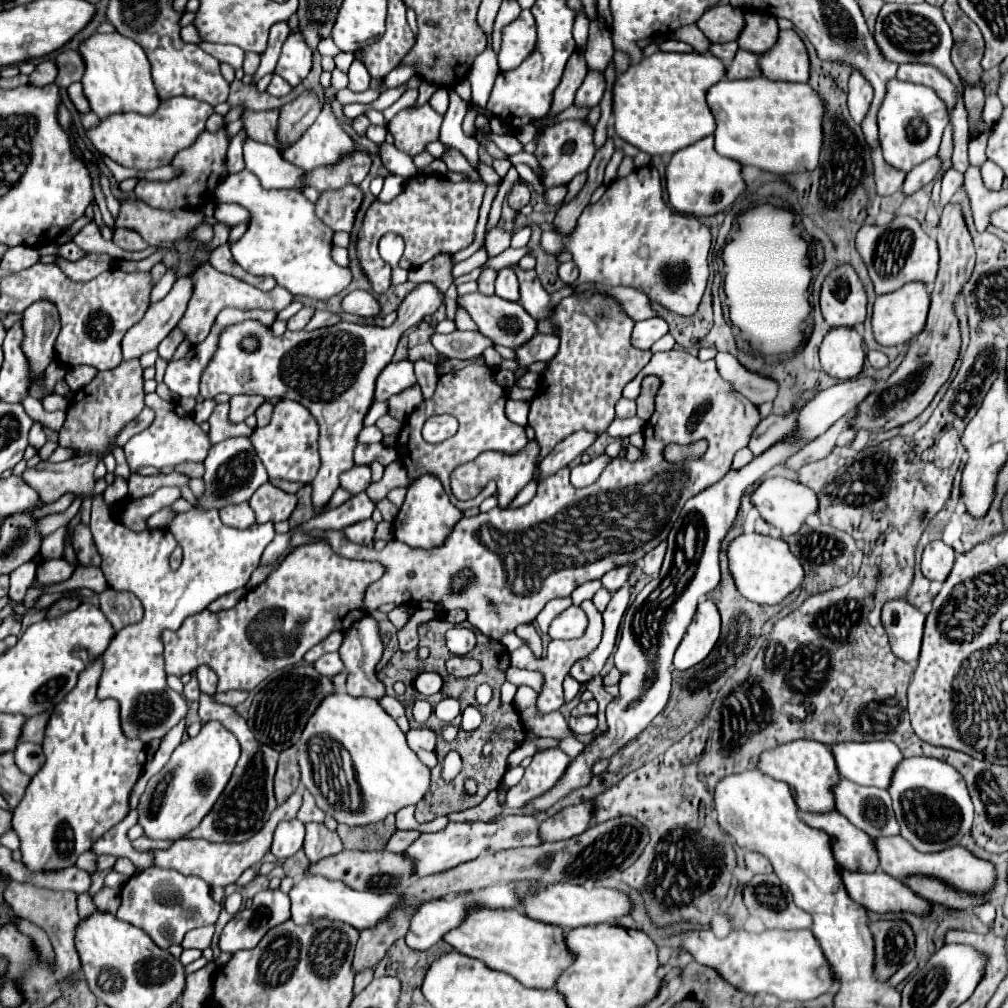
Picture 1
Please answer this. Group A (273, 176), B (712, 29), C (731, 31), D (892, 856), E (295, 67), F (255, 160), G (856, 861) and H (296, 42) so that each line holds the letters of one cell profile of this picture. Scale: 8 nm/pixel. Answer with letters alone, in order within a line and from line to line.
A F
B C
D
E H
G

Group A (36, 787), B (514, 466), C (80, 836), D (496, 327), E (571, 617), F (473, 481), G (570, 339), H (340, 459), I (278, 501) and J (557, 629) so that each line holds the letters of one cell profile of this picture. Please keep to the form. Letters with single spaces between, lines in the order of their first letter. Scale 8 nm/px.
A C
B F
D
E J
G
H
I

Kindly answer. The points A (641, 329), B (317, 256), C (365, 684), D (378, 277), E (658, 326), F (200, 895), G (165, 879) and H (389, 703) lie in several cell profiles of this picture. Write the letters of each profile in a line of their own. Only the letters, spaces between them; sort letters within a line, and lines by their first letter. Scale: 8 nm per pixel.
A E
B
C
D
F G
H

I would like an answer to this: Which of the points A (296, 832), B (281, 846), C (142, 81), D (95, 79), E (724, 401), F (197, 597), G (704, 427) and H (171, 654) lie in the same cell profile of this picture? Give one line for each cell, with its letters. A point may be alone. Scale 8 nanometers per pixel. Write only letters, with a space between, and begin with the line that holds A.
A B
C D
E G
F
H

